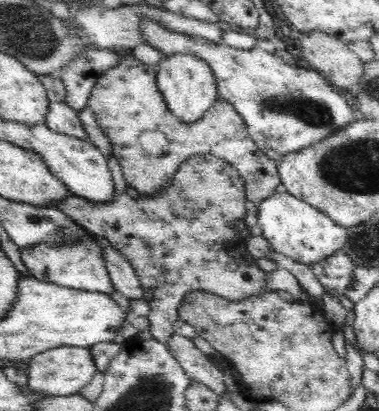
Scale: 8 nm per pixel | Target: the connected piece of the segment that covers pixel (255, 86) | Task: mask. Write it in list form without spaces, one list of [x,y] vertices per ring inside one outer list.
[[[146,16],[138,22],[141,43],[158,50],[162,58],[189,54],[205,62],[214,75],[218,96],[231,104],[243,118],[250,138],[258,150],[276,162],[282,155],[321,141],[328,134],[359,117],[348,105],[348,98],[336,93],[325,78],[315,70],[294,68],[282,57],[258,46],[242,50],[224,44],[192,37],[162,25]]]

